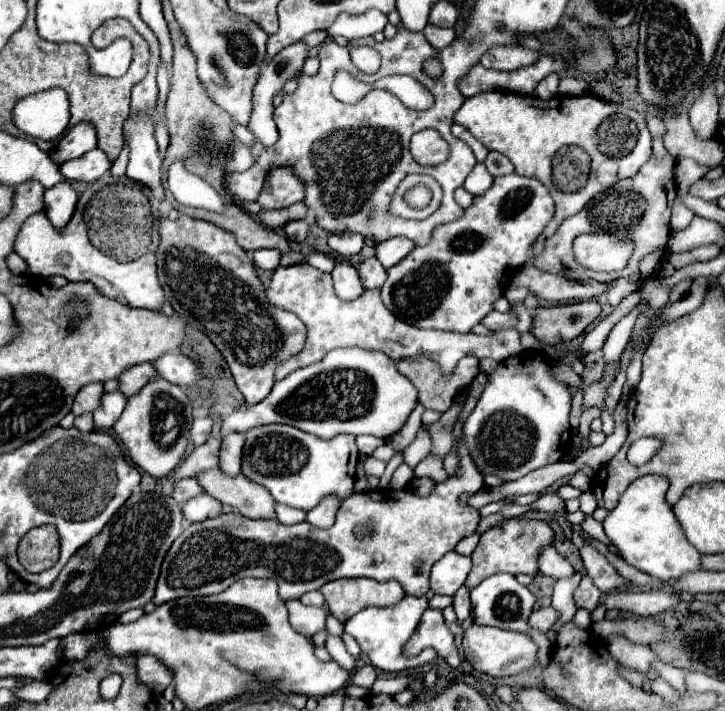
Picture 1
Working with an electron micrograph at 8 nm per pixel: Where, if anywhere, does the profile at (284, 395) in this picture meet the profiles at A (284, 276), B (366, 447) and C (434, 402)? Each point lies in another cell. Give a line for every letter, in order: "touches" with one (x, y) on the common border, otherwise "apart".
A: touches (339, 348)
B: touches (372, 435)
C: touches (408, 379)

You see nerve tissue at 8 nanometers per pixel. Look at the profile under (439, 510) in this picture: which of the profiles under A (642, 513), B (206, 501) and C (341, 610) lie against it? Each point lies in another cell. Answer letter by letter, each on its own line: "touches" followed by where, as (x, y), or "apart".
A: apart
B: touches (209, 517)
C: touches (366, 577)

